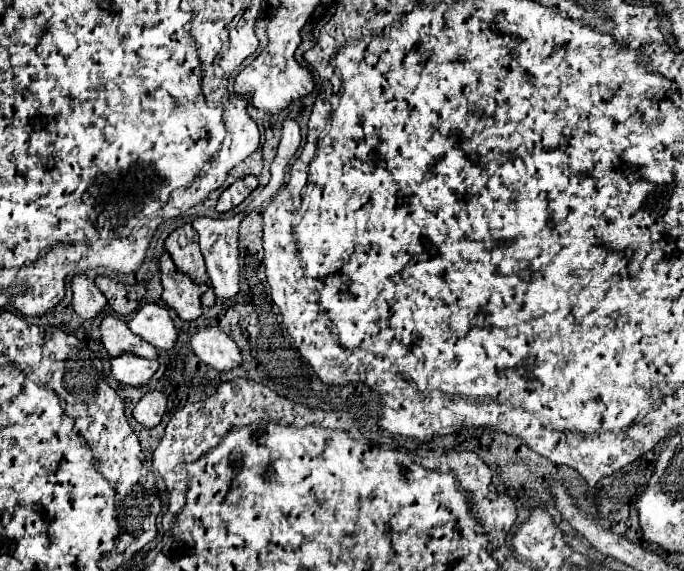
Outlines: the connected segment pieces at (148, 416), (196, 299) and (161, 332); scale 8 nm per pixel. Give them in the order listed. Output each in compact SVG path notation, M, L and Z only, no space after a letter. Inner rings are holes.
M150 390L140 398L140 402L136 404L132 414L138 424L152 428L162 420L164 412L166 412L166 396L158 390Z
M162 252L160 254L160 278L162 278L162 300L166 306L176 310L182 320L194 320L202 314L200 296L206 286L194 284L190 278L178 274L172 258Z
M142 302L130 316L128 328L158 350L170 350L178 338L170 312L154 302Z

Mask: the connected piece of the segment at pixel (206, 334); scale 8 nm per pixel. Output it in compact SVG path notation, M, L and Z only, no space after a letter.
M218 326L198 328L190 340L194 354L208 366L224 372L236 368L242 362L236 342Z

